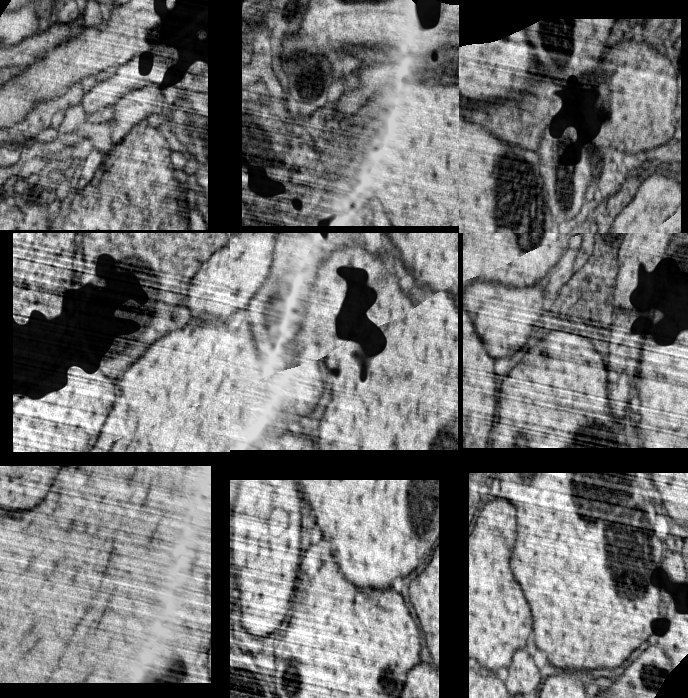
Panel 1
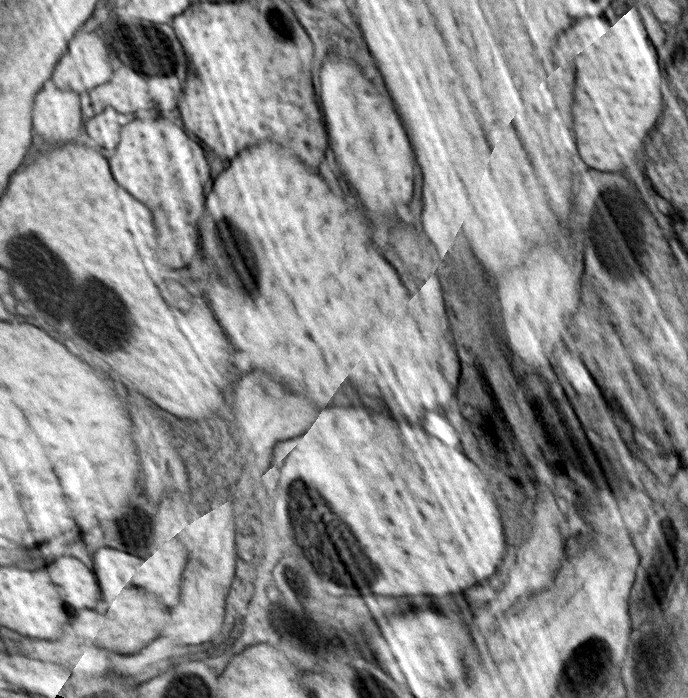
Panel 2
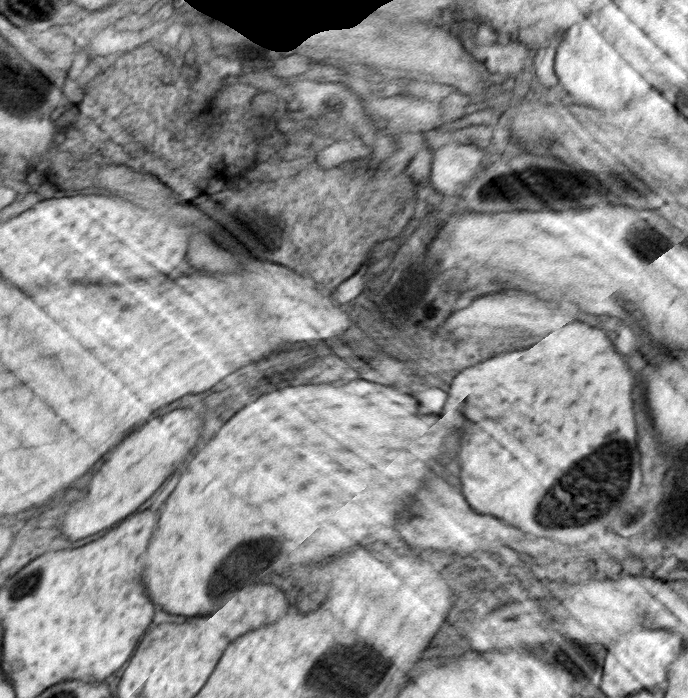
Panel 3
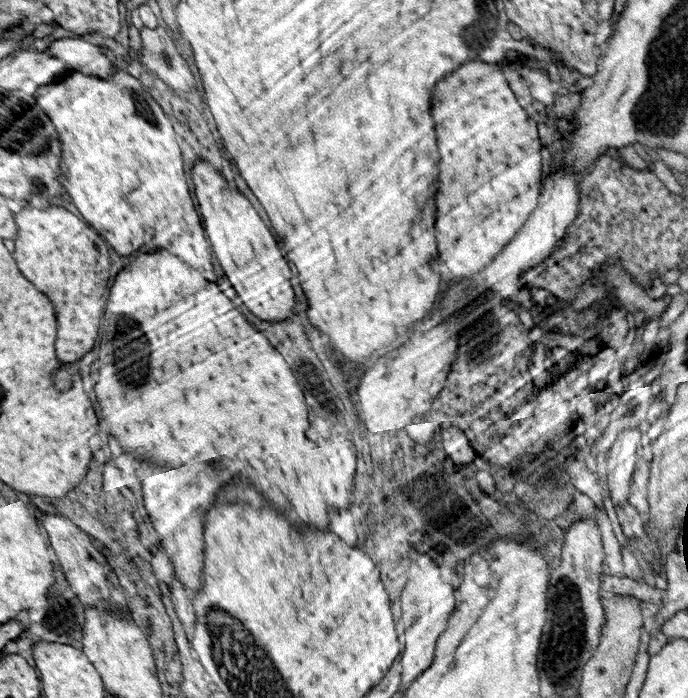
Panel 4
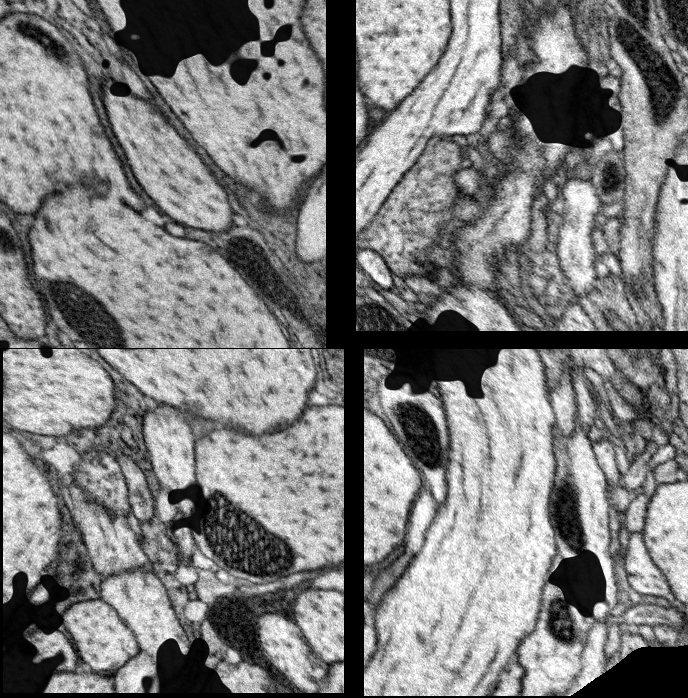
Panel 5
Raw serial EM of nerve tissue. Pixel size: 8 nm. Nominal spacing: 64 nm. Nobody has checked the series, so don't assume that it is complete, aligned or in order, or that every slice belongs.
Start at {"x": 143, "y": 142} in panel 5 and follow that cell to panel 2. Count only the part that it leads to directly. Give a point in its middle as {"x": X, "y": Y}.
{"x": 373, "y": 151}

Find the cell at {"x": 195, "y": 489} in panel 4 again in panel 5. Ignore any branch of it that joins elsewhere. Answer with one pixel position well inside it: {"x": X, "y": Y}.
{"x": 168, "y": 437}

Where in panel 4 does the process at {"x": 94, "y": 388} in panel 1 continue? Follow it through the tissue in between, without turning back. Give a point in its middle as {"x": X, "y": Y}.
{"x": 491, "y": 165}

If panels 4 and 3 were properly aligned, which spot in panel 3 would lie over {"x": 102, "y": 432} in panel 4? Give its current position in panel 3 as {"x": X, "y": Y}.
{"x": 372, "y": 549}

